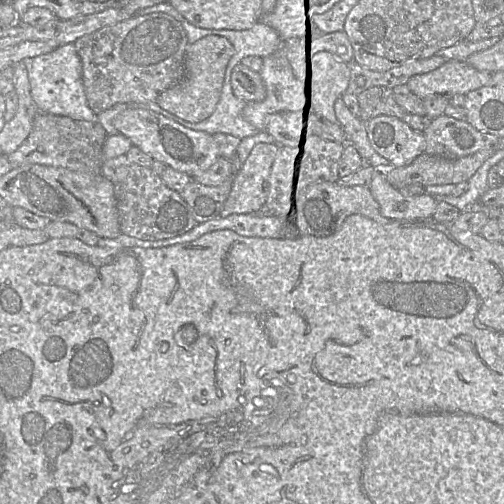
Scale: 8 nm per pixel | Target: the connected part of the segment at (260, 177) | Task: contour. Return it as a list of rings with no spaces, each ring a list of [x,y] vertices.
[[[260,142],[254,145],[233,176],[231,191],[220,217],[260,213],[266,202],[270,168],[277,148],[275,143]]]

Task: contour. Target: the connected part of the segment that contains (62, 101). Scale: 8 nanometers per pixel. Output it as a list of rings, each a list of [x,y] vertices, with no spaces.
[[[74,43],[62,45],[50,53],[22,61],[28,72],[30,91],[39,112],[67,116],[75,120],[96,121],[89,107],[82,80],[82,63]]]

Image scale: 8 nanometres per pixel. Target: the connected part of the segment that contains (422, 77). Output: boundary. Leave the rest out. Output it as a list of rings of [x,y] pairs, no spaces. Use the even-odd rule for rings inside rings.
[[[447,60],[440,67],[428,73],[412,76],[406,83],[407,88],[421,100],[453,95],[465,95],[487,84],[487,72],[479,71],[466,61]]]

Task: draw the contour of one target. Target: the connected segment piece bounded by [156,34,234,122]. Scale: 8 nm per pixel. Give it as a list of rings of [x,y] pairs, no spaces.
[[[214,34],[188,44],[183,80],[163,91],[156,102],[165,110],[191,122],[199,122],[208,118],[219,100],[225,68],[233,54],[232,44],[226,38]]]

